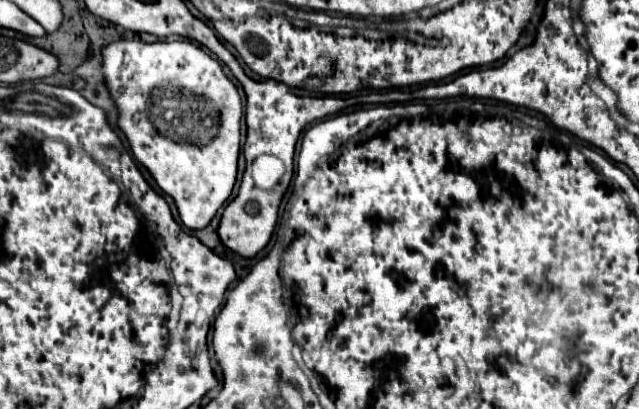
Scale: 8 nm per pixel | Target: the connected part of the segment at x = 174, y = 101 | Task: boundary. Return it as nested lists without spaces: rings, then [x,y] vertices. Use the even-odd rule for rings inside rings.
[[[117,40],[117,42],[111,42],[111,44],[105,44],[101,48],[101,56],[103,56],[103,62],[101,62],[101,72],[103,72],[103,78],[105,78],[105,86],[109,90],[109,96],[113,98],[115,106],[117,106],[117,126],[123,130],[123,134],[127,136],[129,140],[129,146],[131,146],[131,152],[135,156],[135,160],[139,164],[143,164],[155,184],[173,198],[175,206],[177,206],[177,212],[179,212],[179,218],[181,222],[189,228],[189,230],[201,230],[205,228],[213,216],[217,214],[217,210],[227,202],[227,198],[231,196],[231,190],[235,186],[235,178],[237,178],[237,160],[239,160],[239,150],[241,150],[241,132],[239,132],[239,122],[241,122],[241,116],[243,116],[243,106],[241,106],[241,96],[235,88],[235,84],[225,76],[221,64],[211,58],[207,52],[203,52],[199,46],[187,42],[187,40],[173,40],[173,42],[141,42],[141,40]]]

